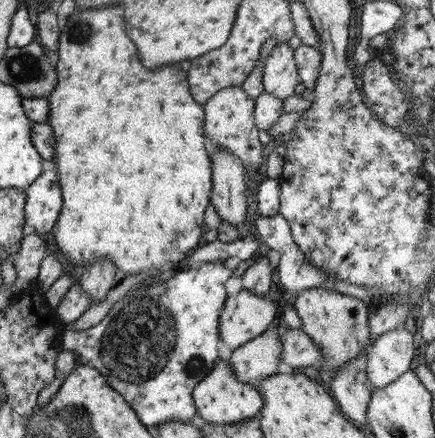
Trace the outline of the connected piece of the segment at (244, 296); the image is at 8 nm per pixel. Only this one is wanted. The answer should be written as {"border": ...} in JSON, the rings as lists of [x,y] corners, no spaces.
{"border":[[[246,289],[236,294],[226,296],[218,320],[219,340],[228,347],[236,349],[243,343],[250,341],[253,337],[260,335],[268,326],[276,323],[276,306],[270,298],[257,296]]]}

